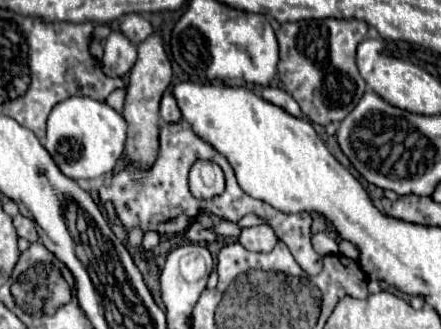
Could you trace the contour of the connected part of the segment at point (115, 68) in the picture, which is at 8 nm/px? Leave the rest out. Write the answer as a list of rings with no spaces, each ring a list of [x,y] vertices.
[[[113,31],[105,41],[105,55],[101,59],[103,73],[108,77],[123,77],[137,61],[137,47],[119,31]]]

